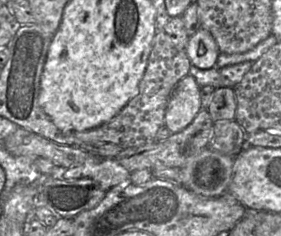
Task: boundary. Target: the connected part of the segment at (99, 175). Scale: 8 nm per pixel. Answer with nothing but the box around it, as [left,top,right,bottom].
[63,158,131,192]

